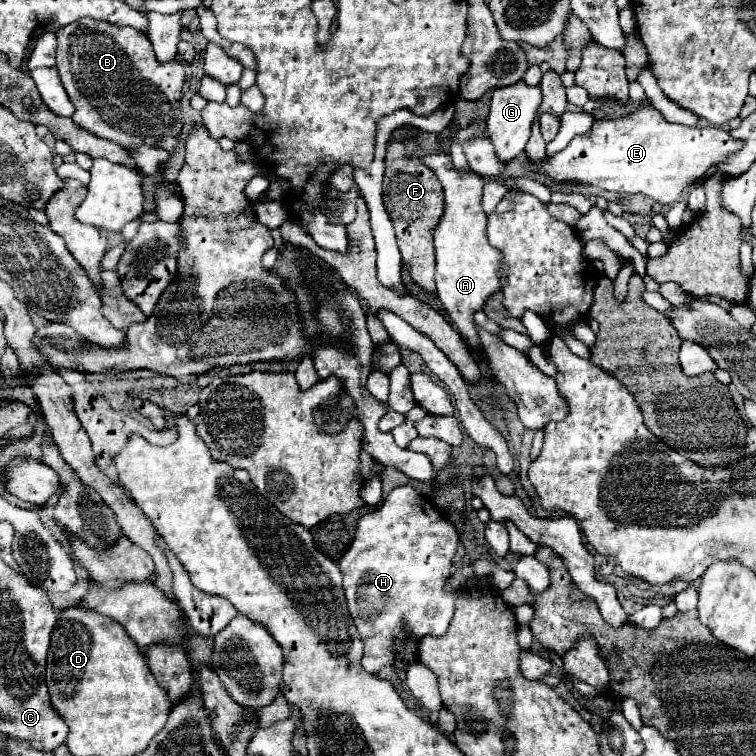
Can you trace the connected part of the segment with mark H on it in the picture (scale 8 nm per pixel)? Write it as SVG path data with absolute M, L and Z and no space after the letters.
M411 485L395 487L379 509L359 519L355 539L337 565L343 573L343 589L349 603L349 613L365 645L361 659L365 671L379 673L381 669L391 667L395 663L391 645L395 641L409 641L411 637L405 633L409 629L415 635L435 635L435 637L447 631L455 611L455 595L447 589L447 581L453 575L451 565L457 545L459 535L445 517L445 513L435 509L433 503L423 495L419 495Z

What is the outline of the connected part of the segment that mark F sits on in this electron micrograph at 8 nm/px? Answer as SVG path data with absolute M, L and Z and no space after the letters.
M395 141L387 147L385 155L385 177L383 177L383 203L393 221L399 251L413 281L419 283L427 293L435 293L435 249L433 249L433 229L443 215L443 187L433 171L419 159L409 159L403 155L403 143Z

